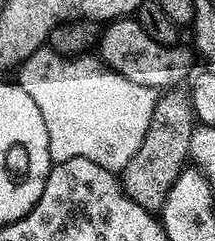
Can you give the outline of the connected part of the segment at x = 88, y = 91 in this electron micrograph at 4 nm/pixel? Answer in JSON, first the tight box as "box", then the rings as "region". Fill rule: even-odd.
{"box":[16,46,156,174],"region":[[[49,46],[38,48],[27,60],[23,60],[21,64],[17,65],[17,72],[16,82],[24,90],[24,94],[28,94],[28,98],[32,98],[32,102],[36,102],[40,114],[44,114],[44,126],[48,126],[48,150],[50,151],[50,159],[54,164],[68,162],[68,158],[88,158],[88,162],[96,162],[100,166],[104,166],[109,172],[118,174],[121,173],[126,162],[132,158],[132,154],[136,150],[140,150],[140,142],[144,142],[144,134],[152,122],[152,114],[156,103],[155,89],[129,81],[128,78],[124,78],[122,74],[103,63],[97,55],[61,56],[59,52],[54,51]]]}

